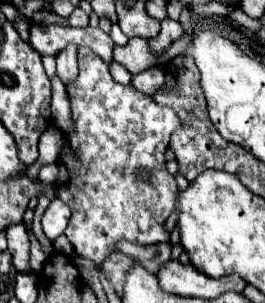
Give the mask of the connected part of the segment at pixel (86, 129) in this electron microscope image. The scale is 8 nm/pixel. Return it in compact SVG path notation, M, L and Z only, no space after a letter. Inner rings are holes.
M79 48L79 76L75 82L67 84L67 94L71 102L71 118L75 126L63 132L63 148L59 154L59 176L57 176L57 196L71 206L71 220L65 228L65 236L73 244L75 252L101 264L105 256L113 252L113 244L119 240L135 244L159 244L169 240L165 220L175 208L175 176L169 174L165 166L165 152L169 148L169 136L179 128L179 118L171 108L159 106L151 96L135 90L133 86L117 84L107 64L91 50ZM145 170L149 180L139 180L137 172Z

